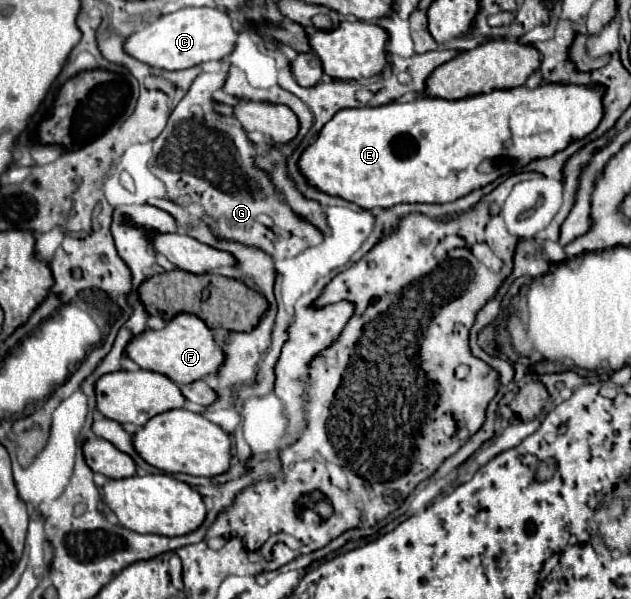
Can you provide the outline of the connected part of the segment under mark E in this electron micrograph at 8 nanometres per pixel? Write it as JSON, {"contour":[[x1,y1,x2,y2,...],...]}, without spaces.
{"contour":[[538,85,534,91,526,89,526,87,516,87,510,91,492,91,492,93,482,93,482,95,474,95,468,99,460,99,460,101,446,101,446,99,430,99,430,97,420,97,416,101,408,101,408,103,388,103,388,105,380,105,380,107,360,107,360,109,342,109,338,111,318,133,318,139,312,141,300,155,298,159,298,169,300,173,306,177,310,187,316,187,328,195,334,197,342,197,350,203,356,203,362,209,388,209,394,207,398,203,448,203,454,201,478,187,488,185,490,181,514,173,524,171,524,165,532,159,538,157,550,157,552,153,564,149,564,145,568,145,574,139,582,139,588,133,592,133,596,129,596,125,600,123,602,117,602,105,600,105,600,93,604,93,604,89,596,87,596,89,588,89,588,87,580,87,580,85]]}

